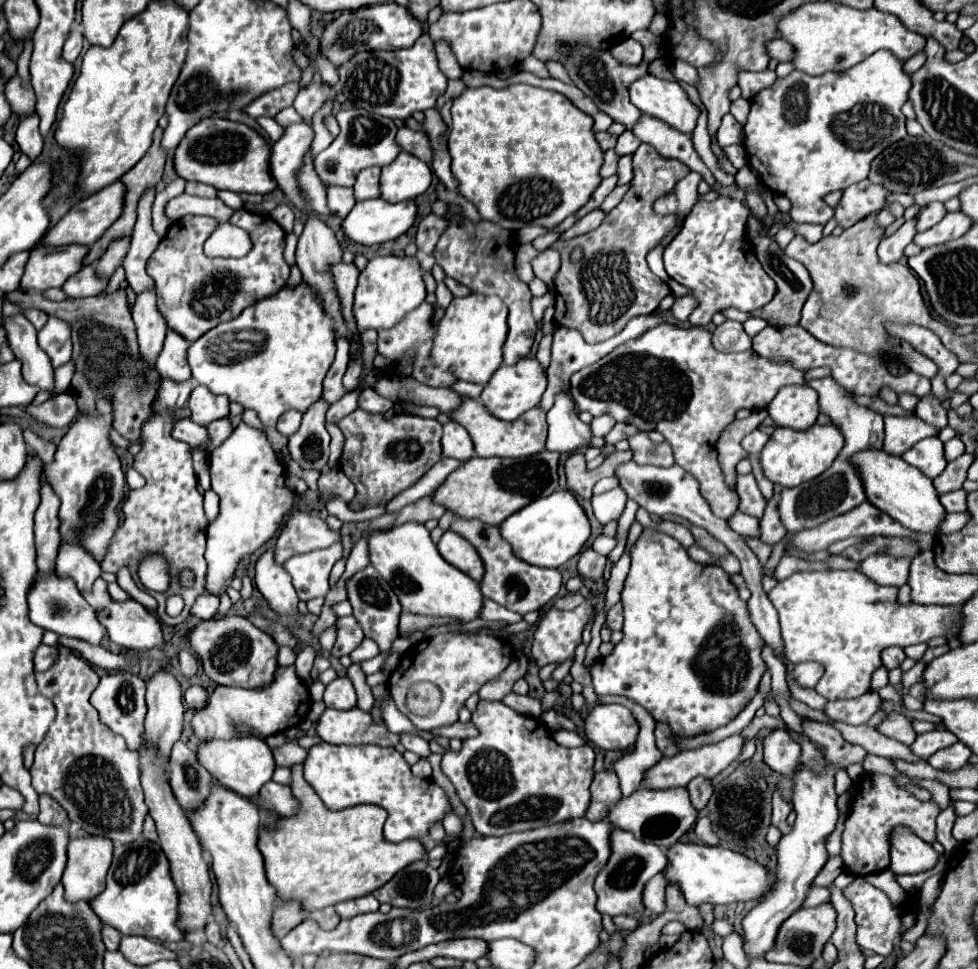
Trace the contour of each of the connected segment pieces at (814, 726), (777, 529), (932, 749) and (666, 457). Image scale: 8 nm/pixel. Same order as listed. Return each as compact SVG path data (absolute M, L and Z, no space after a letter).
M802 718L802 732L826 748L824 758L830 760L836 768L848 768L854 762L862 762L866 756L862 746L846 742L838 730L824 726L824 722L808 722L808 718Z
M770 500L764 516L760 518L760 540L764 544L774 546L784 536L786 536L786 528L780 522L780 516L778 516L778 510L776 510L776 500Z
M932 730L932 732L926 732L926 734L920 734L914 744L910 746L912 752L916 756L922 756L922 758L930 758L932 754L936 754L938 750L942 748L948 748L952 744L956 744L958 738L948 732L948 730Z
M636 434L630 438L630 450L632 450L632 458L638 464L652 464L652 466L672 466L674 464L674 456L672 456L672 448L668 442L652 442L648 438L648 434Z

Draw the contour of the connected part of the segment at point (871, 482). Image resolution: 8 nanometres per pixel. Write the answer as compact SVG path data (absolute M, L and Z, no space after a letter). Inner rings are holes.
M862 450L852 456L852 464L858 466L856 472L862 476L862 486L866 490L866 498L870 504L886 512L904 528L938 534L936 530L946 510L938 500L938 492L932 480L926 478L918 468L910 466L900 456L892 456L884 450Z

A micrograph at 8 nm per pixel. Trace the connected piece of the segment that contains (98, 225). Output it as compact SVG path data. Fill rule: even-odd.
M118 180L118 182L110 184L108 188L102 188L100 192L84 198L82 202L76 202L66 212L66 216L46 234L42 244L50 244L50 246L64 246L64 244L92 246L120 218L120 212L124 210L124 194L126 194L126 186L124 186L124 182Z

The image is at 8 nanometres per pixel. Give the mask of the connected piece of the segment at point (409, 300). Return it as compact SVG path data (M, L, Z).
M378 256L372 258L358 278L358 286L354 292L354 320L358 332L364 330L382 330L392 328L400 322L408 312L412 312L426 298L426 288L422 282L422 268L416 258L408 256Z

